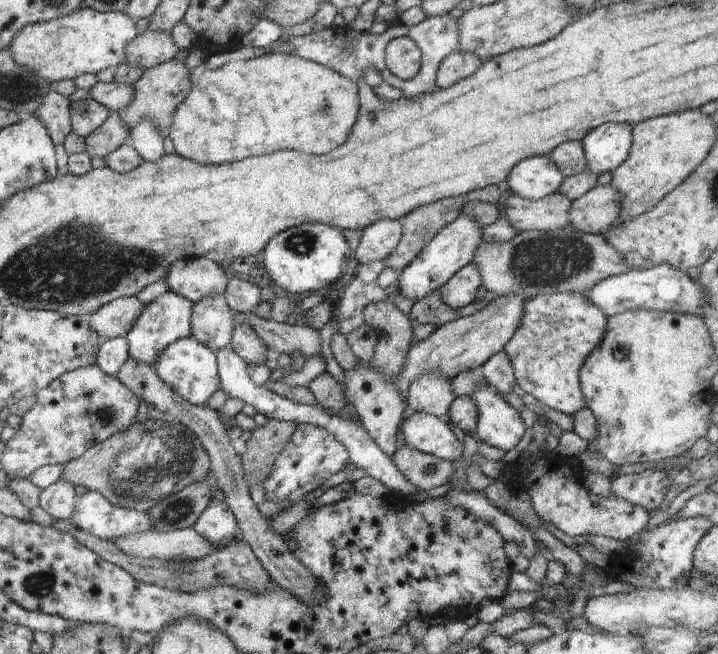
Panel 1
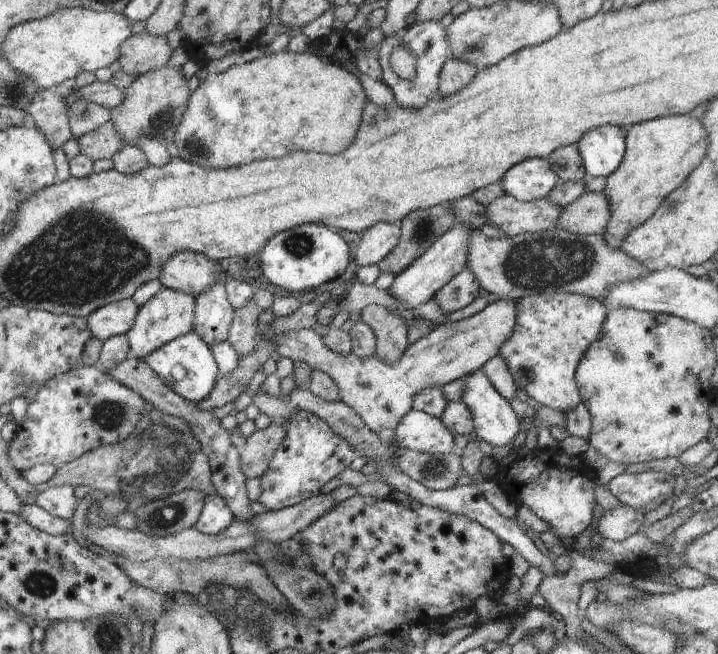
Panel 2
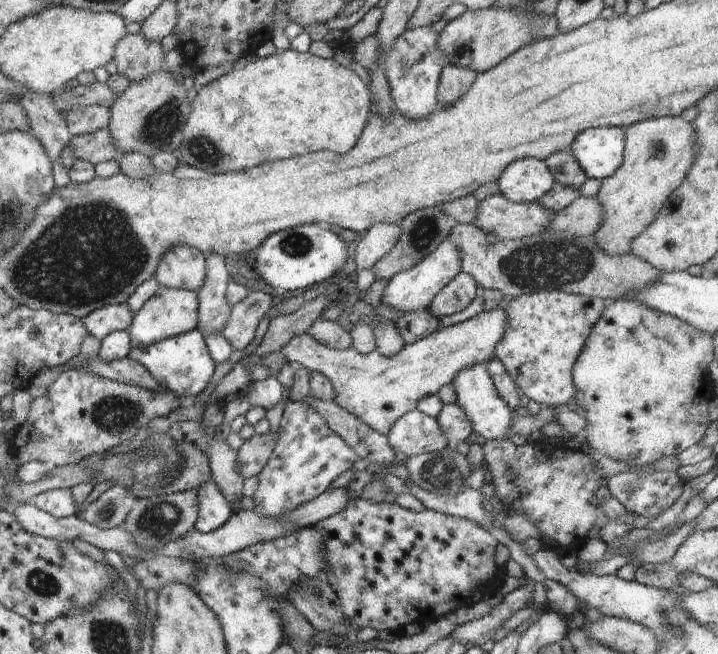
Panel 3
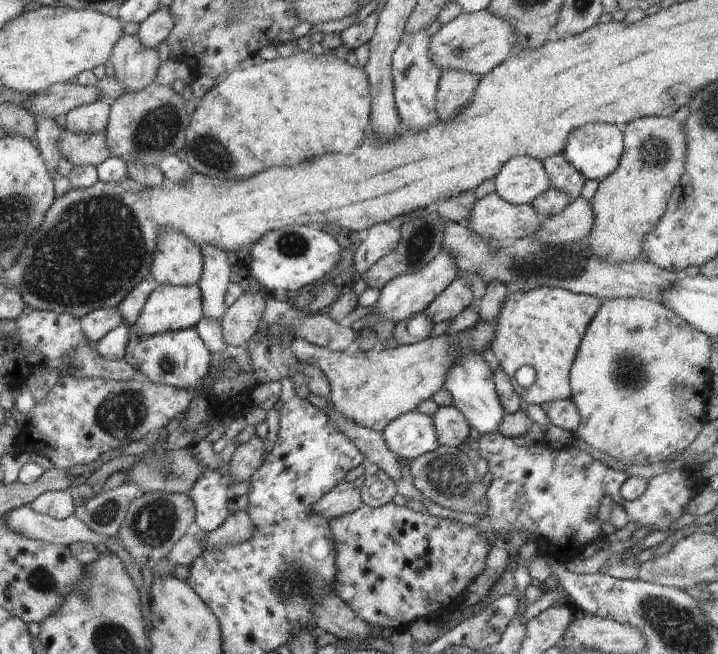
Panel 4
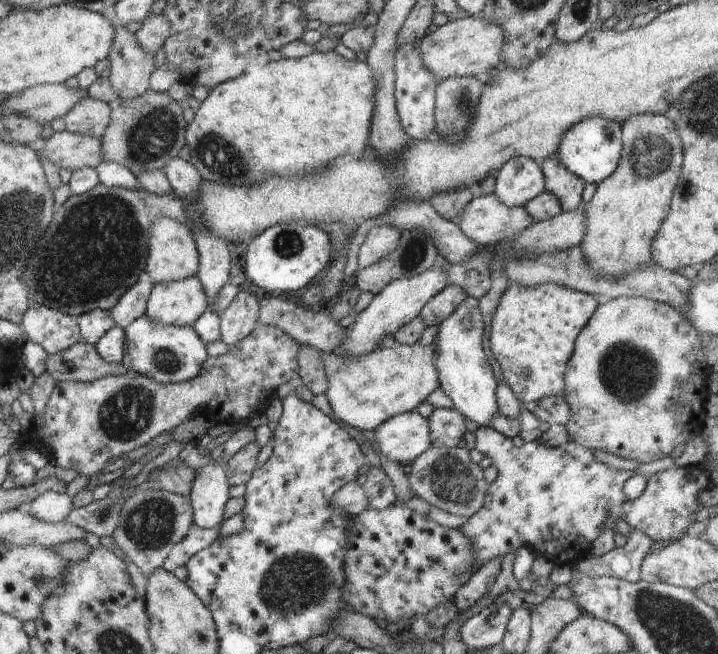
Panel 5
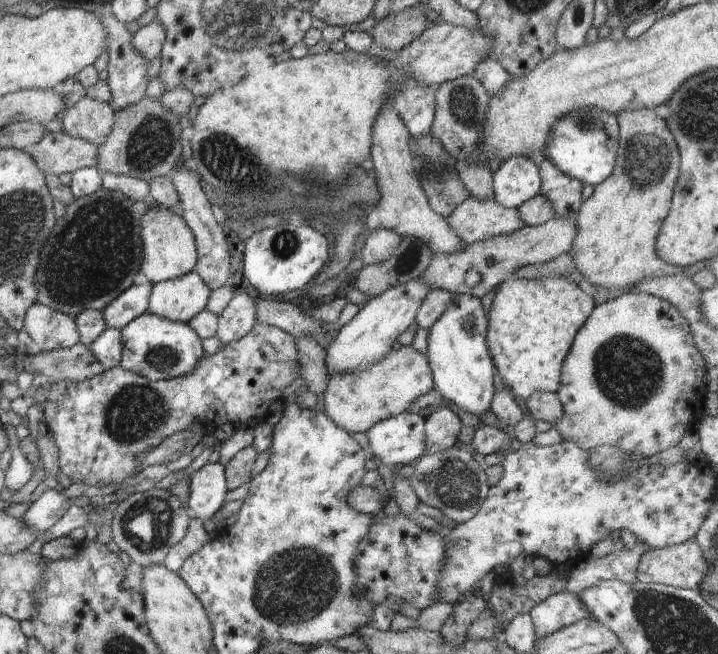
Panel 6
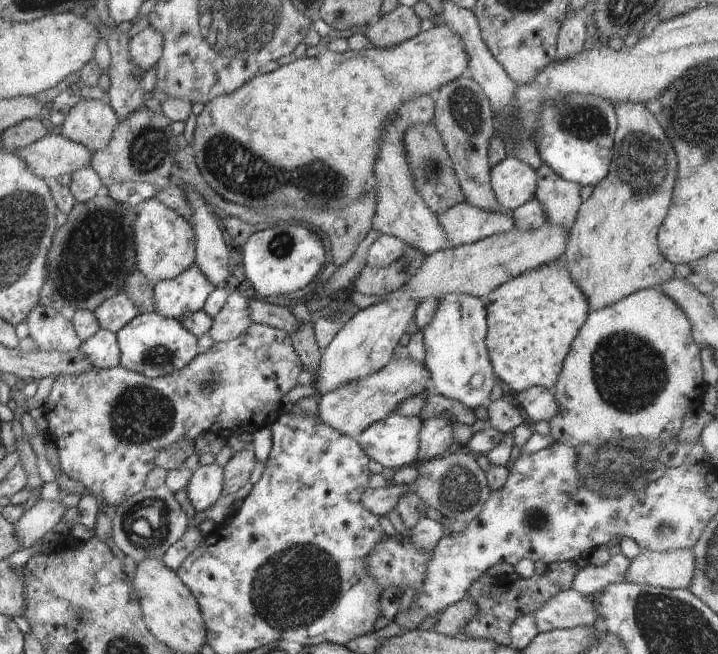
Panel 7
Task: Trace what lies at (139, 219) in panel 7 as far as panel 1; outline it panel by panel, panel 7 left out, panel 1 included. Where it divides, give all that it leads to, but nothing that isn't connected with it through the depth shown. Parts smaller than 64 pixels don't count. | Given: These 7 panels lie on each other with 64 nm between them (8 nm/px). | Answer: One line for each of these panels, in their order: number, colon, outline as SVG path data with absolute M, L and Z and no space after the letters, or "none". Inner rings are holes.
1: M183 258L171 262L163 282L169 292L175 292L195 304L207 296L223 294L229 278L225 270L209 258Z
2: M179 252L167 258L157 280L163 284L163 288L185 292L191 298L197 298L203 290L223 280L223 274L219 266L203 254Z
3: M171 246L159 258L155 280L161 288L197 292L205 280L205 256L191 246Z
4: M165 230L155 242L149 274L159 286L197 286L203 274L199 246L177 230Z
5: M157 218L149 226L149 240L147 240L147 262L145 272L151 278L153 286L167 284L167 282L181 282L185 278L193 278L199 268L199 252L193 240L193 234L181 222L173 218Z
6: M161 206L149 208L143 214L139 226L141 226L139 234L141 234L141 252L143 252L139 270L153 286L159 282L169 282L169 280L181 278L195 270L195 266L197 266L195 238L193 238L193 232L189 230L187 222L177 212L171 212Z

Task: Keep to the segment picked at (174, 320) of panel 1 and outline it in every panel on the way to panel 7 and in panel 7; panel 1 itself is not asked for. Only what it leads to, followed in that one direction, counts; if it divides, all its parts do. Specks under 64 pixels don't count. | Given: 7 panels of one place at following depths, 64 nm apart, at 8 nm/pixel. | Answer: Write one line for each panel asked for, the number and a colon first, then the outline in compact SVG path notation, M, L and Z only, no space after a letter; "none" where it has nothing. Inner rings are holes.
2: M161 288L153 298L149 298L135 314L135 322L125 334L131 346L131 356L141 360L147 354L151 354L155 348L165 346L167 342L185 336L193 332L193 320L195 320L195 298L191 298L185 292L175 292L169 288Z
3: M159 288L143 306L137 314L133 314L131 326L125 330L131 336L131 346L137 348L147 348L159 340L167 340L177 334L185 334L195 330L199 324L197 318L197 292L191 290L173 290L173 288Z
4: M169 284L155 286L147 296L145 306L133 326L141 336L155 336L155 334L165 334L173 330L189 330L189 328L195 328L195 324L203 318L201 308L203 306L201 306L199 286L169 286Z
5: M197 276L151 288L145 314L161 326L191 326L207 312L207 294Z
6: M193 270L181 278L159 282L151 288L147 314L157 314L169 322L187 324L205 310L211 290Z
7: M193 264L183 274L173 280L161 280L153 284L153 300L155 314L177 320L191 312L201 312L205 300L215 290L215 286L207 280L207 276Z

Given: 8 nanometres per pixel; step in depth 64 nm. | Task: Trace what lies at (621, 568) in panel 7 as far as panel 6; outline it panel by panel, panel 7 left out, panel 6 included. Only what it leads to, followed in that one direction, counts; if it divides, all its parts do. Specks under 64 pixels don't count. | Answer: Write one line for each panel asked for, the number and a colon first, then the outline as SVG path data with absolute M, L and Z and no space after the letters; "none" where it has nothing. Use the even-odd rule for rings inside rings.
6: M637 542L637 546L633 550L615 550L609 556L603 558L585 558L585 560L577 560L575 564L571 564L569 568L569 584L563 592L571 592L575 596L579 596L583 590L597 586L597 582L625 582L625 584L633 584L635 578L635 570L639 564L639 558L649 550L649 546L645 546L643 542Z

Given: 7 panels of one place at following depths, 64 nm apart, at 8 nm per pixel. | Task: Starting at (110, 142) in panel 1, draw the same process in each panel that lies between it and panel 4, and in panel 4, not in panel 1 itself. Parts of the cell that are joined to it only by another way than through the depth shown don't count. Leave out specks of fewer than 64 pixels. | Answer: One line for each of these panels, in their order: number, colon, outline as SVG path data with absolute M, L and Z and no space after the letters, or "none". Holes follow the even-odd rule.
2: M111 120L107 124L103 124L101 128L81 136L77 140L79 144L79 152L83 156L87 156L93 164L99 160L111 160L119 150L123 150L123 140L119 138L117 130L113 128Z
3: M107 128L91 132L91 134L83 134L83 136L71 136L67 146L71 148L75 160L87 162L91 166L97 166L109 160L119 160L123 156L123 152L119 152L113 146L111 134Z
4: M63 132L57 140L59 160L65 158L73 166L99 166L107 158L111 158L105 146L105 134L73 134Z

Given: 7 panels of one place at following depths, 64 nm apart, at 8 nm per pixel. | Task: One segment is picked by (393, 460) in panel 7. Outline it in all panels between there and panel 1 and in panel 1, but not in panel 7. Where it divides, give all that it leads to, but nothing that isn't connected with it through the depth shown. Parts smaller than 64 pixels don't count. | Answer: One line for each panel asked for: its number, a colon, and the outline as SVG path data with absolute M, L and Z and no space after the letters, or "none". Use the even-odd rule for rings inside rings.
1: M413 412L401 422L399 440L413 450L451 462L459 460L463 452L463 444L457 442L445 420L421 412Z
2: M413 408L397 424L393 432L393 448L395 452L411 450L419 454L459 454L453 434L441 420Z
3: M417 408L395 420L385 438L389 446L397 452L399 460L441 452L449 446L437 420L429 418L427 414L421 414Z
4: M413 410L391 420L381 432L387 450L397 456L401 464L407 464L427 452L439 448L435 428L429 416Z
5: M415 410L399 414L373 430L373 442L375 450L389 462L411 464L431 448L429 420Z
6: M397 414L393 418L387 418L383 422L377 422L375 426L371 426L365 432L367 438L367 454L371 458L379 458L387 468L401 468L405 464L413 464L417 458L421 458L425 454L425 418L419 414Z

